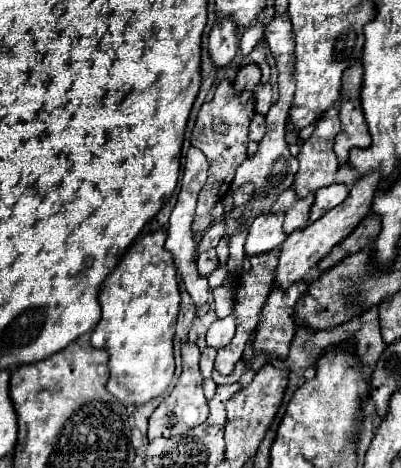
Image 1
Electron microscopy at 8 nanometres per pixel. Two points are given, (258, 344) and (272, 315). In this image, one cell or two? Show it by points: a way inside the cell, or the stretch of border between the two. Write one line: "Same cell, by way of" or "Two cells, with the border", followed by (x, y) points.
Same cell, by way of (263, 330)

